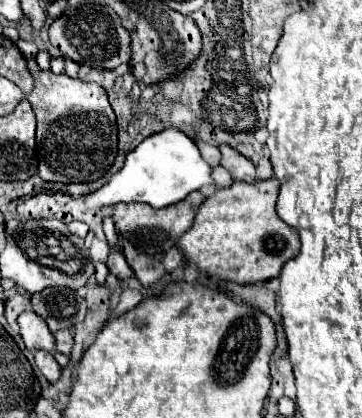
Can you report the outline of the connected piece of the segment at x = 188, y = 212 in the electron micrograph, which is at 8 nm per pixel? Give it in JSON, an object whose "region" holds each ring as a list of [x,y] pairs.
{"region":[[[191,192],[183,202],[165,206],[165,208],[153,208],[147,204],[139,204],[139,202],[127,202],[127,204],[117,204],[113,208],[113,220],[115,220],[115,228],[117,232],[127,238],[129,242],[133,242],[135,246],[139,246],[143,252],[147,254],[157,254],[157,252],[167,252],[169,248],[175,246],[177,238],[181,234],[185,234],[193,220],[195,214],[199,210],[199,206],[203,204],[203,194],[201,192]]]}

